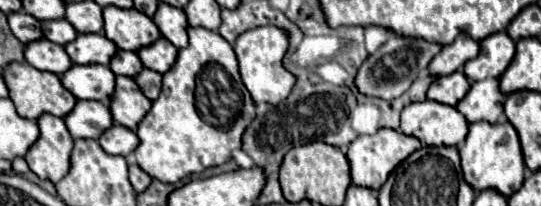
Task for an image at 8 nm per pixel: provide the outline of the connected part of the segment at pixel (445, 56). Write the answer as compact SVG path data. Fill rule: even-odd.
M458 34L452 44L442 46L442 50L432 58L432 62L428 64L430 76L436 78L452 74L476 56L478 56L478 42L474 42L468 34Z

